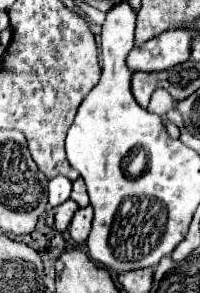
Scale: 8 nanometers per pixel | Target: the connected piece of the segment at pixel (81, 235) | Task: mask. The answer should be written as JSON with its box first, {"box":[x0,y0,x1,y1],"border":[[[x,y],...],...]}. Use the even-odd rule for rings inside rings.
{"box":[69,205,93,243],"border":[[[91,205],[83,207],[83,209],[77,209],[73,219],[71,219],[71,225],[69,225],[69,235],[75,243],[85,243],[89,231],[91,231],[91,219],[93,219],[93,211],[91,211]]]}

